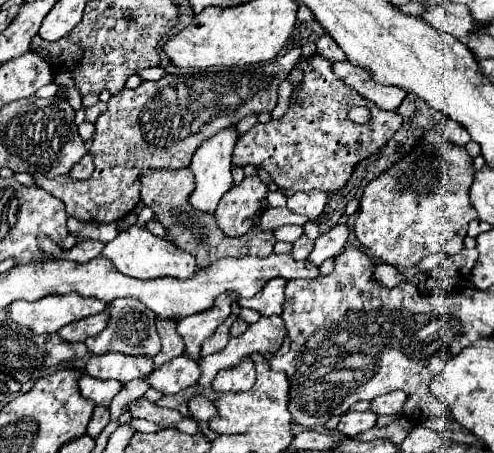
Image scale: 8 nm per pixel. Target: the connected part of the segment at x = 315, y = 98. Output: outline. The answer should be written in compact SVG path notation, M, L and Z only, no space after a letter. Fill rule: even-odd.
M315 54L311 60L299 60L297 66L305 72L301 84L301 102L291 104L289 112L269 124L255 124L247 134L243 134L233 152L233 164L263 166L275 184L293 192L337 192L349 180L355 164L371 154L377 154L387 140L401 128L401 116L397 112L381 110L371 104L365 96L355 92L339 80L331 70L331 60ZM353 106L365 106L371 110L371 120L365 124L355 124L349 120L349 110Z

